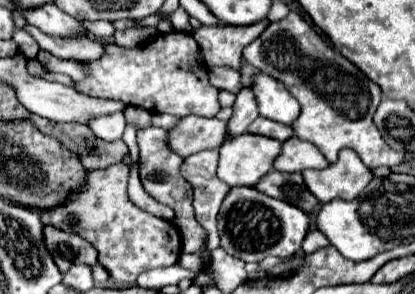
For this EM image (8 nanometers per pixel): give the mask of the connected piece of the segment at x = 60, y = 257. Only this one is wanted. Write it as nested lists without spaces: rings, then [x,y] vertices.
[[[51,225],[45,227],[45,243],[51,251],[55,265],[61,273],[65,273],[71,265],[95,265],[97,263],[97,249],[89,245],[79,235],[59,231]]]

